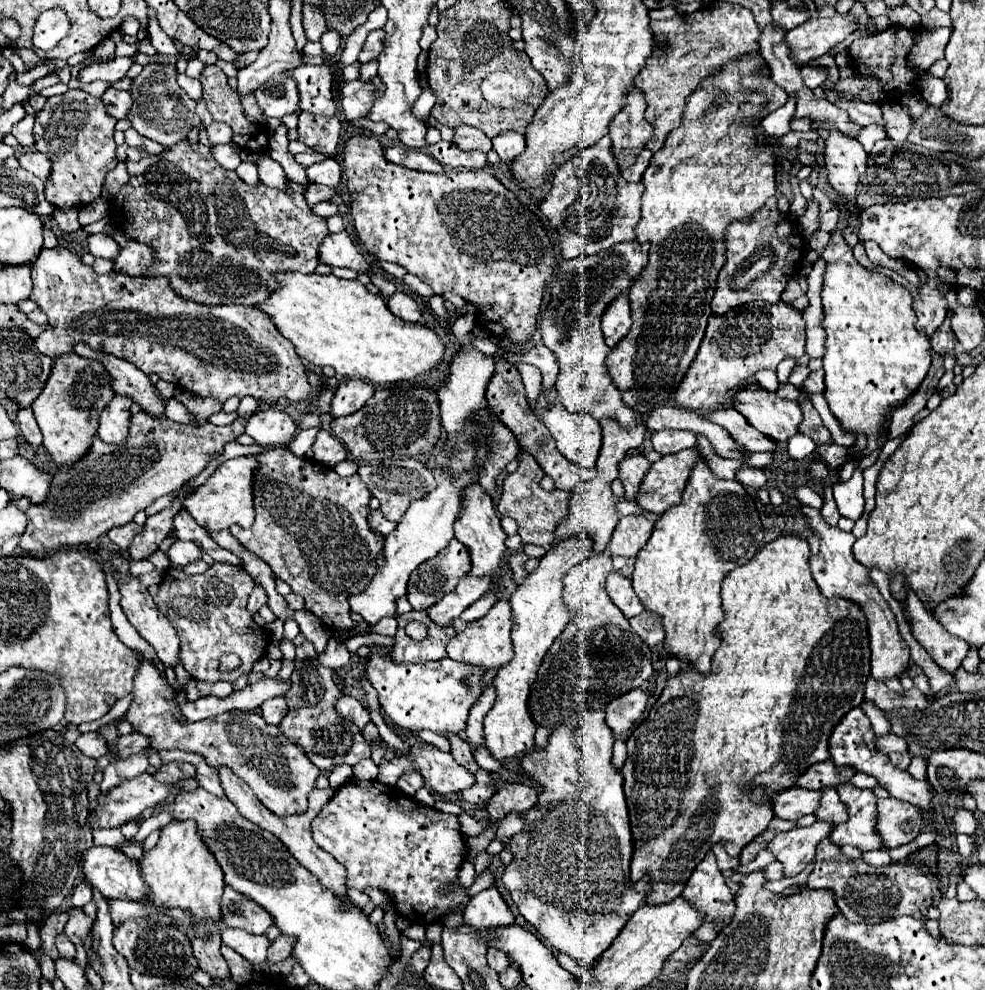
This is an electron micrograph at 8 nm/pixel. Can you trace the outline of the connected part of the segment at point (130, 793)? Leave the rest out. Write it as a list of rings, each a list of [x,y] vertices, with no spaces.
[[[140,773],[138,777],[126,781],[126,783],[118,785],[118,787],[112,787],[106,797],[98,799],[100,807],[96,809],[96,813],[90,815],[92,829],[98,829],[98,827],[120,827],[122,823],[126,823],[130,819],[136,819],[144,809],[162,803],[168,795],[172,795],[172,791],[186,793],[186,791],[196,791],[198,787],[200,785],[198,785],[196,777],[186,777],[186,779],[180,779],[178,783],[158,783],[150,773]]]

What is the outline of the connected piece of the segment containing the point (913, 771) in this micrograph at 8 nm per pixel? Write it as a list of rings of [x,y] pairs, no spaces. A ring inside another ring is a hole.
[[[912,757],[912,763],[908,767],[908,773],[916,779],[924,779],[926,777],[926,761],[922,757]]]

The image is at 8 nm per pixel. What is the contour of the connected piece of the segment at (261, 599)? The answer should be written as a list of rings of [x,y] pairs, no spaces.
[[[254,587],[254,591],[252,591],[252,595],[250,595],[250,599],[248,599],[248,611],[252,613],[252,615],[256,615],[258,611],[260,611],[260,607],[264,607],[268,603],[268,597],[266,597],[266,593],[264,593],[264,589],[262,587]]]

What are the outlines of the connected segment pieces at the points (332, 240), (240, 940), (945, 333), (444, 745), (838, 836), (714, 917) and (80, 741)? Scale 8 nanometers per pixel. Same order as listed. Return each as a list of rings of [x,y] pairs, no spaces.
[[[346,231],[336,233],[336,235],[326,235],[324,243],[318,249],[318,259],[322,265],[346,267],[346,269],[354,269],[358,273],[364,273],[368,269],[366,259],[358,253],[358,249],[354,247],[354,243]]]
[[[222,929],[222,943],[238,951],[242,957],[252,961],[254,965],[266,959],[266,949],[270,947],[266,935],[250,935],[242,929]]]
[[[948,315],[948,319],[942,323],[942,327],[932,335],[932,349],[936,353],[948,353],[948,351],[954,351],[956,355],[960,351],[964,351],[958,343],[954,343],[954,331],[950,327],[950,319],[952,315]]]
[[[420,731],[418,733],[418,737],[424,741],[424,739],[428,739],[430,743],[434,743],[440,751],[450,751],[450,743],[448,743],[448,739],[446,737],[442,737],[442,735],[436,735],[436,733],[432,733],[432,731]]]
[[[844,783],[838,789],[842,803],[848,807],[848,821],[832,829],[830,839],[838,845],[852,845],[860,851],[882,849],[882,839],[874,831],[876,815],[876,795],[872,789],[858,789],[852,783]]]
[[[708,851],[692,871],[682,897],[702,911],[706,921],[724,921],[726,925],[734,915],[734,895],[716,867],[716,857],[712,851]]]
[[[84,733],[76,739],[76,747],[88,757],[102,757],[108,753],[108,743],[100,733]]]

